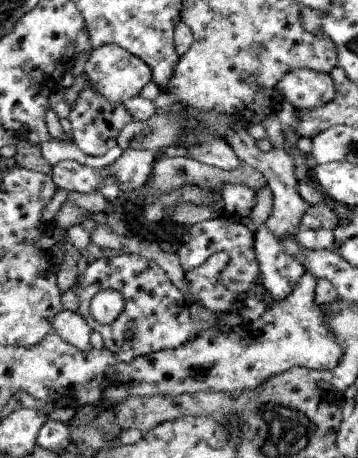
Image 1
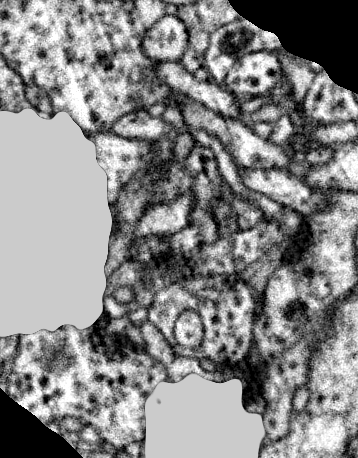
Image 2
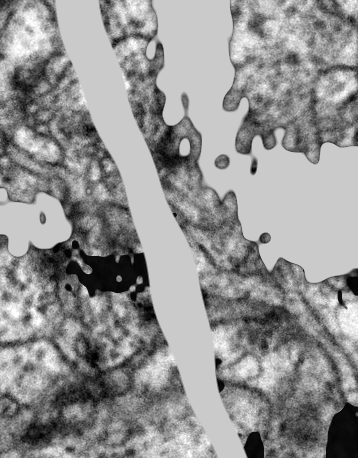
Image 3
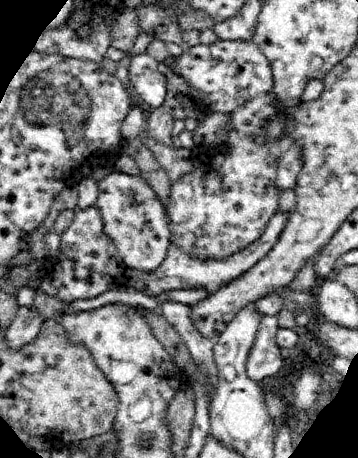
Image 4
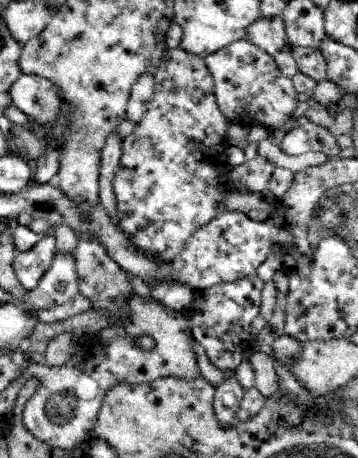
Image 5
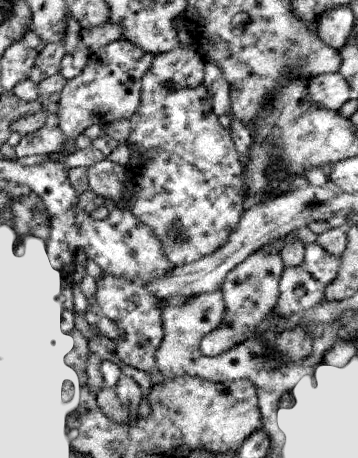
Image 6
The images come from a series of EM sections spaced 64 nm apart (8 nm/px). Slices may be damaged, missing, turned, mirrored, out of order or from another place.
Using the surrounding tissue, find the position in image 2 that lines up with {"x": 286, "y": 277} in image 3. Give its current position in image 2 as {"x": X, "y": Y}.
{"x": 282, "y": 192}

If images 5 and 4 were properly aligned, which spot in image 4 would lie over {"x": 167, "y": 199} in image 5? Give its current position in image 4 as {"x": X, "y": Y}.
{"x": 207, "y": 214}

